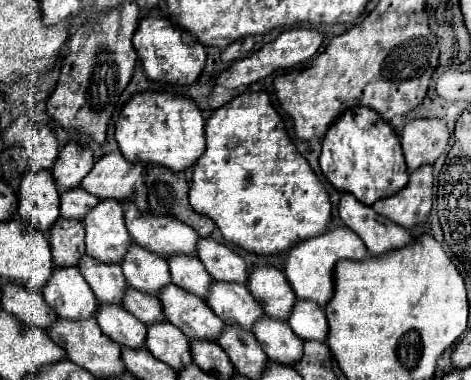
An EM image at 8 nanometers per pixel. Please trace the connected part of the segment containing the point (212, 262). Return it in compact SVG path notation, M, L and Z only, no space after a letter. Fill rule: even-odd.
M199 238L199 260L205 264L205 270L217 282L237 282L247 284L249 270L239 254L229 246L217 244L213 238Z

